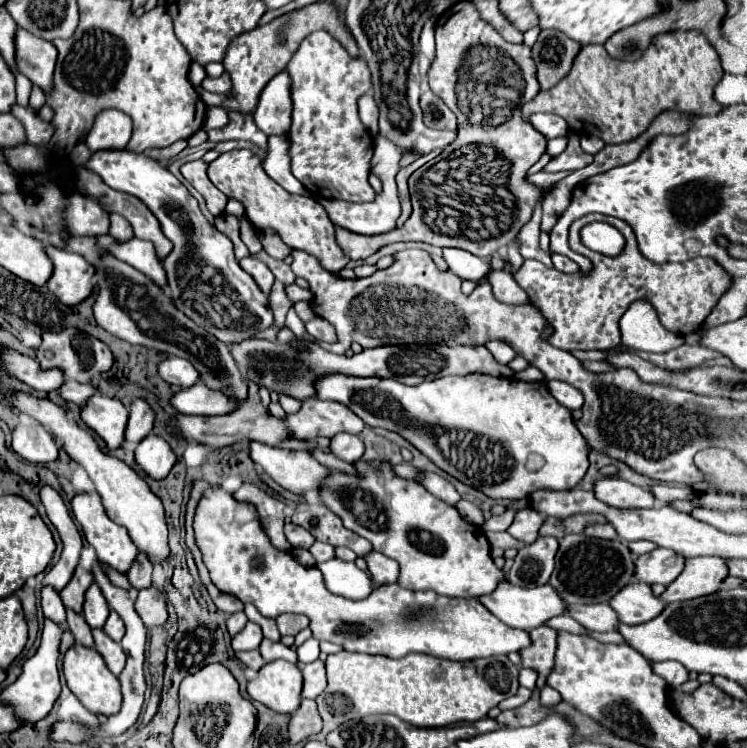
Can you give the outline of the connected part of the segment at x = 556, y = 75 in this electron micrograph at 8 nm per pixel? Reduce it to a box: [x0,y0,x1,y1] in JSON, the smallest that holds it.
[532,29,580,89]

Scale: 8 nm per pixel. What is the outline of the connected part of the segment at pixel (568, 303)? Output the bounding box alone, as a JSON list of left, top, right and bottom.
[514,213,730,351]

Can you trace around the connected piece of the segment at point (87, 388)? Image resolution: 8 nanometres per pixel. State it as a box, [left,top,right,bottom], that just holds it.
[60,381,98,405]

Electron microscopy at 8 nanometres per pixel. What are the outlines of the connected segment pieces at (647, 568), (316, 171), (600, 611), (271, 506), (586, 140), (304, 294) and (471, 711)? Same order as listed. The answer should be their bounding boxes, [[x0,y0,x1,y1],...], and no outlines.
[[634,547,686,585],[288,31,376,201],[568,603,618,631],[234,483,290,551],[580,135,605,155],[286,283,312,303],[316,651,518,727]]

